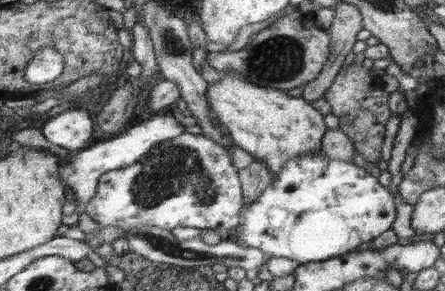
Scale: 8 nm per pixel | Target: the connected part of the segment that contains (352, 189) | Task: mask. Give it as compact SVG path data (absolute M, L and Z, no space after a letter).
M324 154L306 155L290 159L285 168L274 175L273 181L250 206L243 208L241 222L237 224L234 240L240 244L259 248L266 255L289 258L295 263L306 264L329 258L341 257L356 251L364 242L370 242L392 229L396 218L392 194L380 186L374 176L354 162L332 160Z

